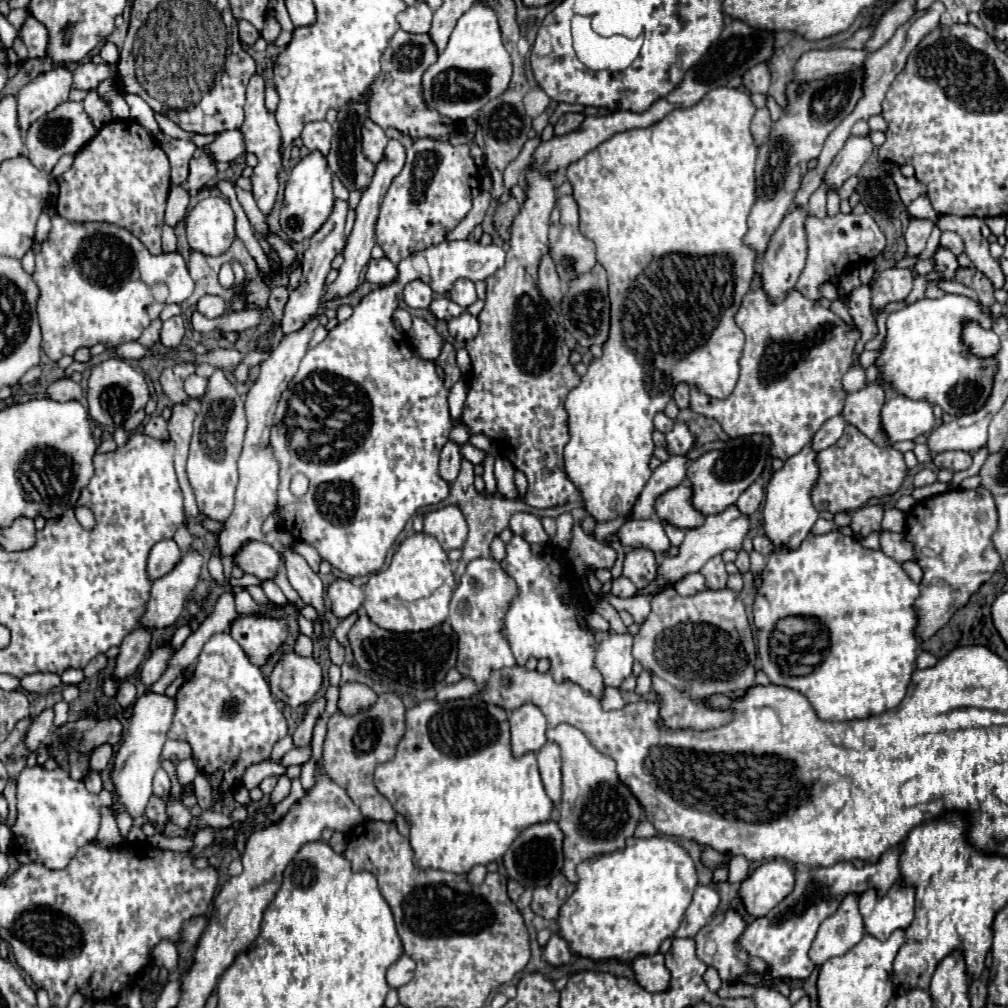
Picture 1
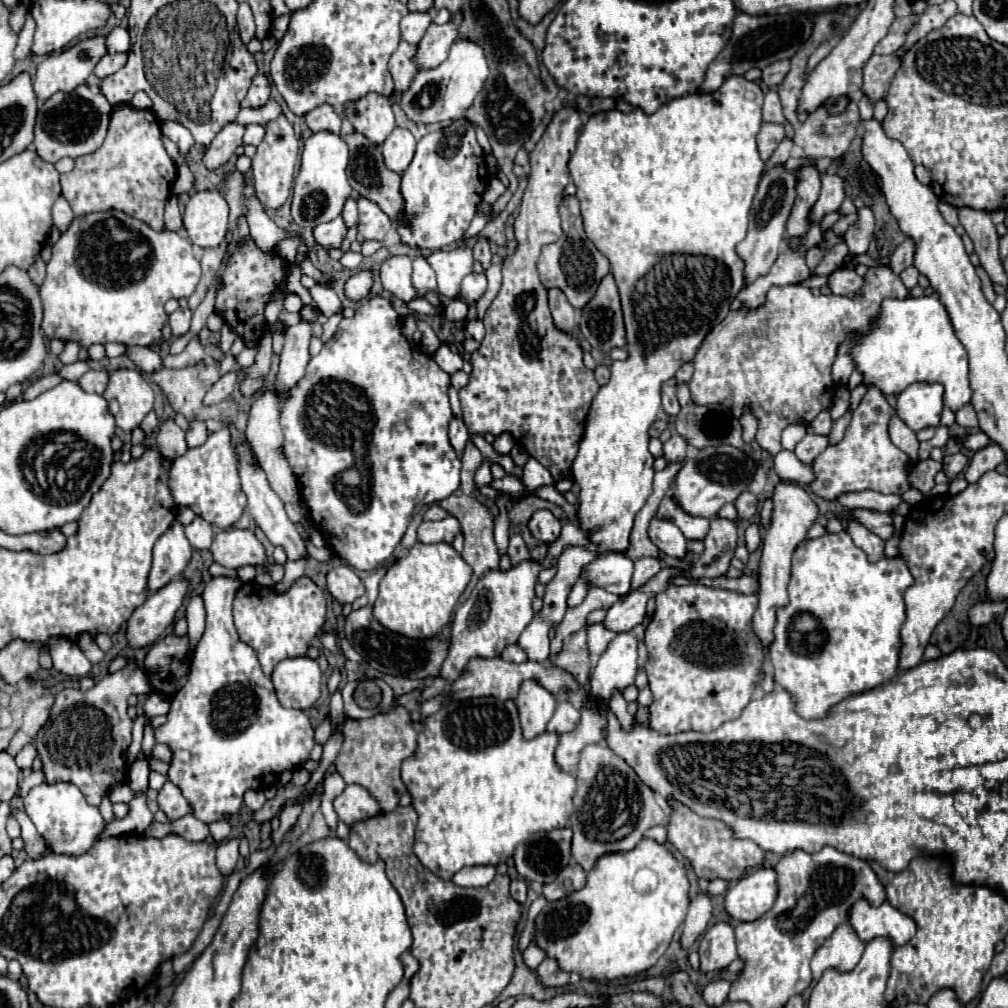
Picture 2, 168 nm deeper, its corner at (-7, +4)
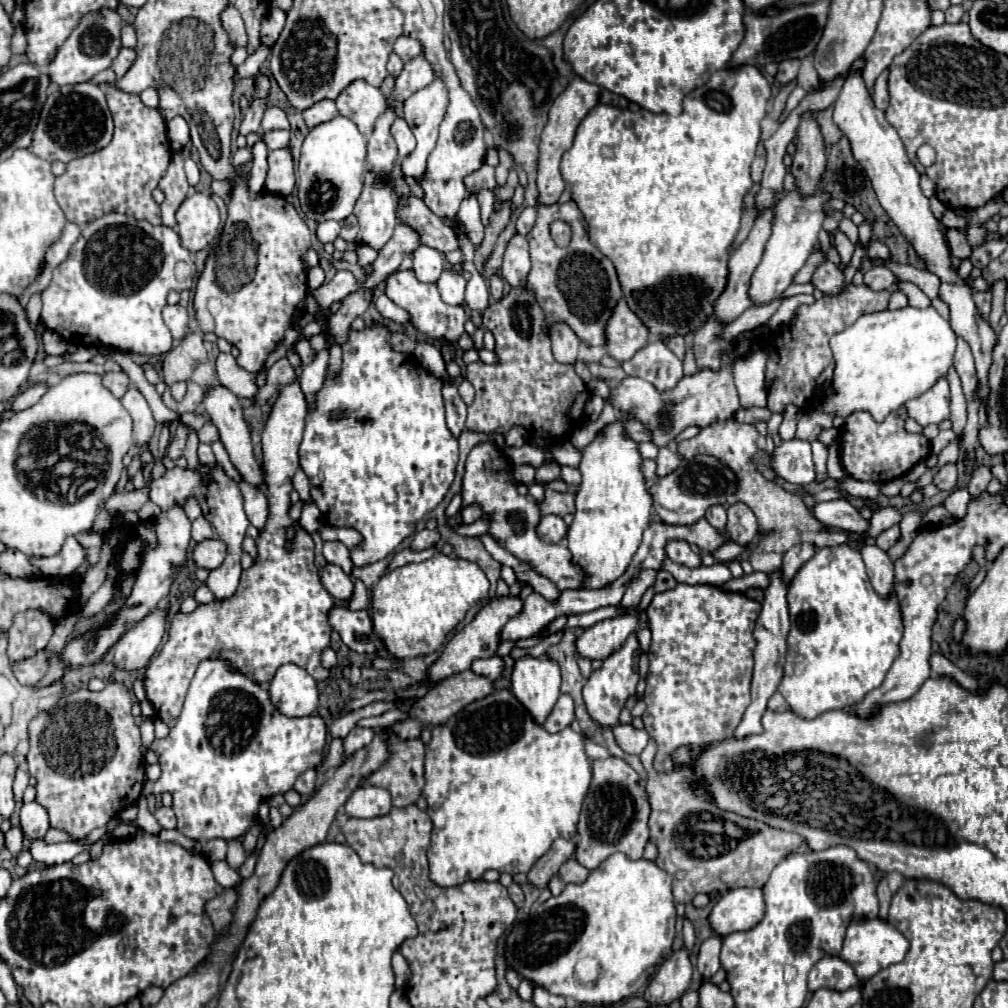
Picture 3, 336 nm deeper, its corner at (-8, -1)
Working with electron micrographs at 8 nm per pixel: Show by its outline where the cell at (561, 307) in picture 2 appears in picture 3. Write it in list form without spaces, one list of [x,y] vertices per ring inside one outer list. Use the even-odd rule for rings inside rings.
[[[552,323],[550,339],[552,339],[552,353],[554,353],[556,361],[576,363],[580,339],[576,337],[576,333],[566,323]]]

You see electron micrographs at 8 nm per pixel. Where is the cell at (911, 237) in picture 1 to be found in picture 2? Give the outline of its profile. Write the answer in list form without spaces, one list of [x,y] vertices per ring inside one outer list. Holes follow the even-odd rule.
[[[907,238],[901,246],[897,246],[897,250],[889,258],[891,272],[901,274],[905,268],[909,268],[913,264],[913,254],[915,254],[915,244],[911,238]]]

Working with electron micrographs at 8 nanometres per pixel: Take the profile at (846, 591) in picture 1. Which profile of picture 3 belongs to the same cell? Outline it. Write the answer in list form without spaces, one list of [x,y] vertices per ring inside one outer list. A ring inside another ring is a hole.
[[[850,543],[818,549],[816,555],[808,559],[790,581],[788,607],[792,627],[788,635],[784,675],[778,691],[796,715],[814,719],[830,709],[854,707],[864,699],[866,693],[882,685],[894,657],[898,655],[898,643],[904,633],[904,623],[896,593],[882,597],[872,589],[858,549],[850,547]]]

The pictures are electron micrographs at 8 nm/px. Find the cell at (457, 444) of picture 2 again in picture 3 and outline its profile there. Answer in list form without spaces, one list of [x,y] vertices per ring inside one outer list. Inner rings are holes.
[[[460,377],[454,379],[452,385],[444,385],[442,389],[444,405],[446,405],[446,421],[454,437],[460,437],[460,433],[466,429],[466,403],[458,395],[458,389],[456,389],[458,385],[460,385]]]

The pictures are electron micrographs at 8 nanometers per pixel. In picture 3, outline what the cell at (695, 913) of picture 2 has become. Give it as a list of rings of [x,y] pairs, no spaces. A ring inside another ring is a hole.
[[[682,947],[660,965],[658,973],[648,983],[644,997],[650,1005],[668,1005],[670,1001],[678,1001],[686,993],[690,977],[692,977],[690,957],[686,947]]]

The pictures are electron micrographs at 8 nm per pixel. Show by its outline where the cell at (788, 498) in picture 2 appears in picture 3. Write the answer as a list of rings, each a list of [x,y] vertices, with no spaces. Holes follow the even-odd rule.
[[[776,569],[770,573],[770,585],[764,589],[764,601],[762,601],[762,613],[756,621],[754,629],[754,639],[756,639],[756,649],[754,649],[754,677],[752,677],[752,703],[748,705],[742,723],[736,727],[734,737],[746,737],[754,733],[762,733],[760,717],[766,711],[768,697],[778,689],[780,677],[782,677],[782,665],[786,657],[786,635],[790,629],[788,621],[788,603],[786,603],[786,581],[782,579],[782,571]]]

